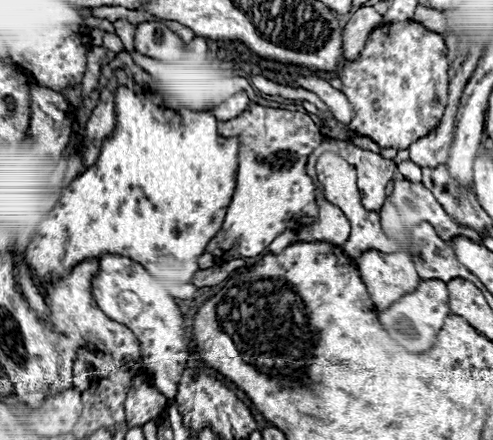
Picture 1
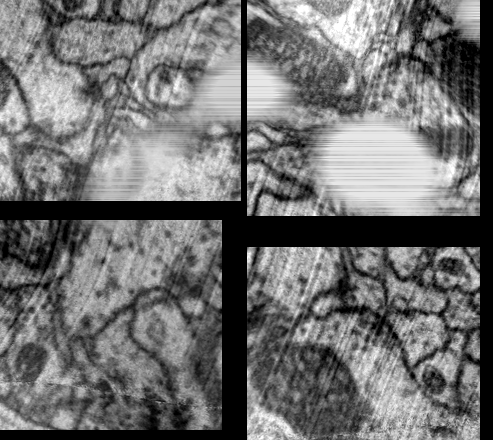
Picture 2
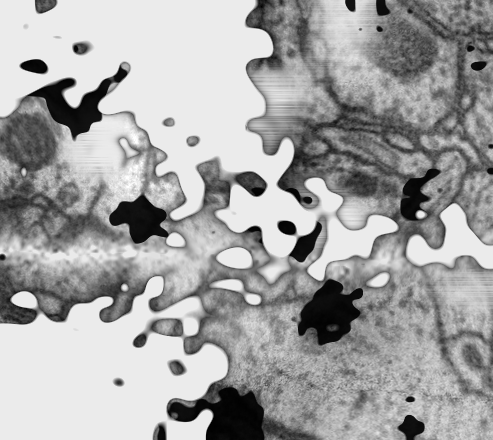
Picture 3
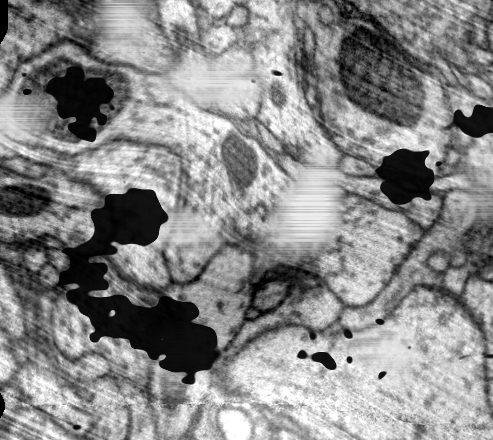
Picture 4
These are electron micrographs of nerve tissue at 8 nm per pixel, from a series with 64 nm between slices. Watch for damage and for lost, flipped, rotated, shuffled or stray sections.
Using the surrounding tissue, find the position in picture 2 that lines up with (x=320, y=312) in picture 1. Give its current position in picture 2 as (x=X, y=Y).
(x=368, y=383)

